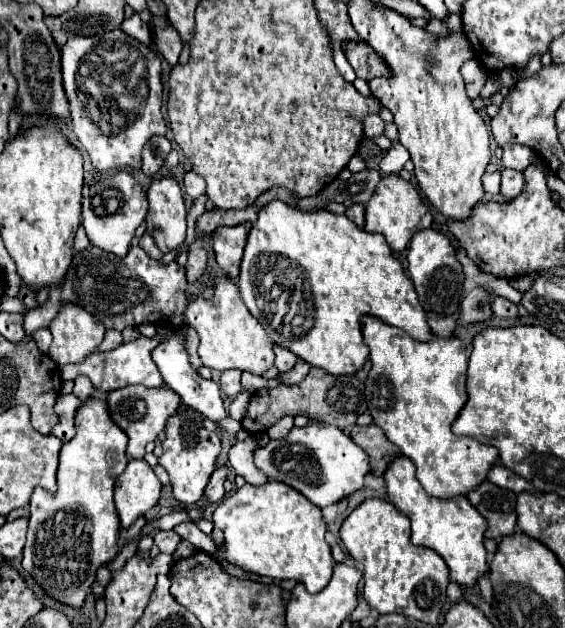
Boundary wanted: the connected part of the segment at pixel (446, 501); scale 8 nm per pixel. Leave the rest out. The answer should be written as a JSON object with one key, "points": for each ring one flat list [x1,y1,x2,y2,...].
{"points":[[398,454,388,470,384,472,388,498,390,502,410,518,412,522,412,542,436,550,450,568,450,580,456,584,472,586,482,574,488,572,486,550,484,550,484,532,486,522,480,512,466,500,466,496,454,498,436,498,426,494,426,490,416,480,416,466,410,458]]}

